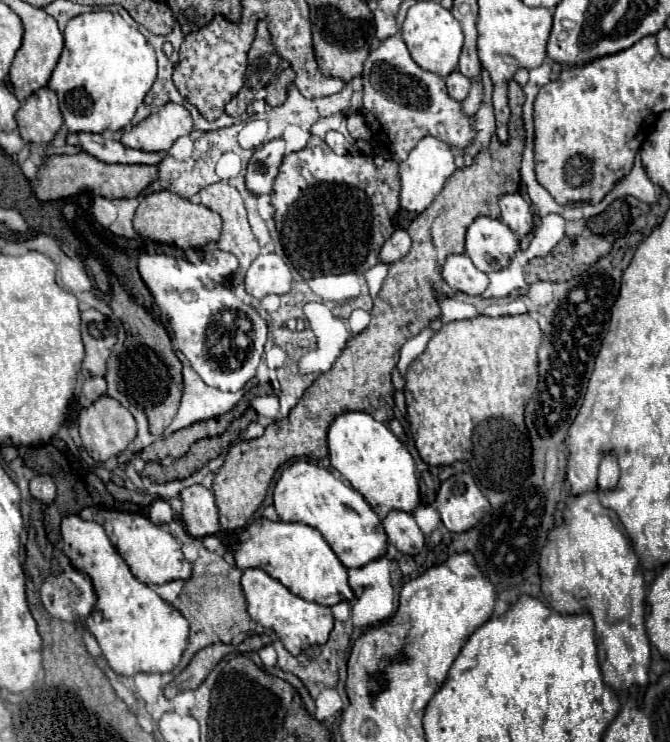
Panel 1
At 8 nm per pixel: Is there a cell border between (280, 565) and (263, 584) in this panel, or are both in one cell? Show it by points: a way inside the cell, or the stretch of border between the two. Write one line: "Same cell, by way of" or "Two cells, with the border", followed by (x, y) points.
Two cells, with the border (242, 570), (250, 568), (262, 569), (267, 575), (285, 585), (297, 597), (331, 608)

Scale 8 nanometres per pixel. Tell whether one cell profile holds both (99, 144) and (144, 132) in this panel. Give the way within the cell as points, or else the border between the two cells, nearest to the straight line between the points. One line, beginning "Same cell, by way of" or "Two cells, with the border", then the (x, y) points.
Two cells, with the border (119, 137), (121, 143), (123, 143), (123, 145), (126, 145), (127, 147), (133, 149), (140, 149), (148, 152), (162, 152), (163, 155)

